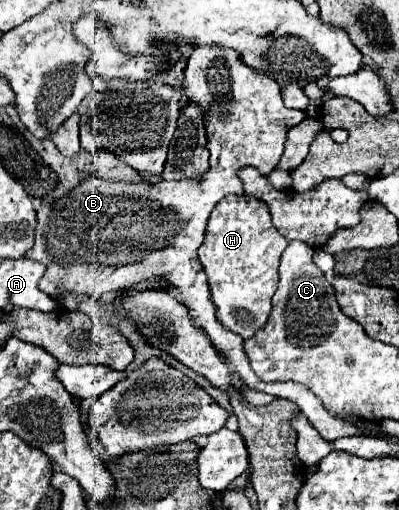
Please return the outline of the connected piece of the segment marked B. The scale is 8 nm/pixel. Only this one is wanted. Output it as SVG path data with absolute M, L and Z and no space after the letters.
M193 47L185 67L185 93L209 115L205 121L209 135L207 147L211 153L209 171L199 179L179 181L181 191L151 191L145 179L125 183L87 175L53 205L41 205L37 211L35 245L23 255L47 267L43 279L39 279L39 289L51 299L59 299L65 293L105 295L125 291L151 277L163 277L167 287L181 291L181 303L189 309L191 321L209 337L215 351L225 357L245 387L299 403L303 415L327 441L357 435L359 431L355 431L351 423L331 417L305 385L293 381L265 383L255 375L243 351L243 339L225 329L215 317L207 277L197 257L213 207L225 195L243 193L243 183L239 183L237 177L239 167L251 165L263 171L263 175L269 175L283 155L287 131L299 125L307 115L285 107L279 85L265 71L245 65L241 53L227 47Z

